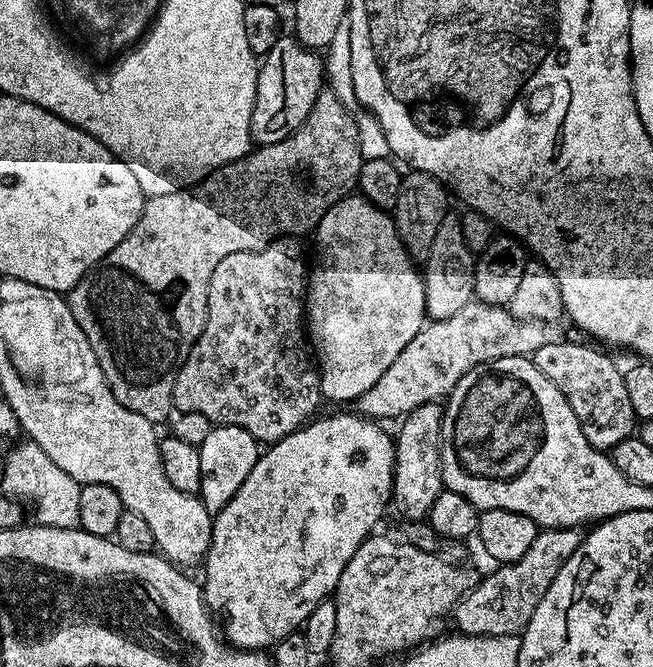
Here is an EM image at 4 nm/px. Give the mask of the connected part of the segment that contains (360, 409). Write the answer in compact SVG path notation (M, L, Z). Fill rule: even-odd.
M479 302L462 306L451 318L425 323L419 334L410 338L406 350L394 358L386 374L357 398L355 411L377 422L403 418L418 406L443 401L458 386L458 378L474 370L474 366L511 356L531 358L542 346L563 341L566 334L560 327L559 323L516 320L504 306Z

